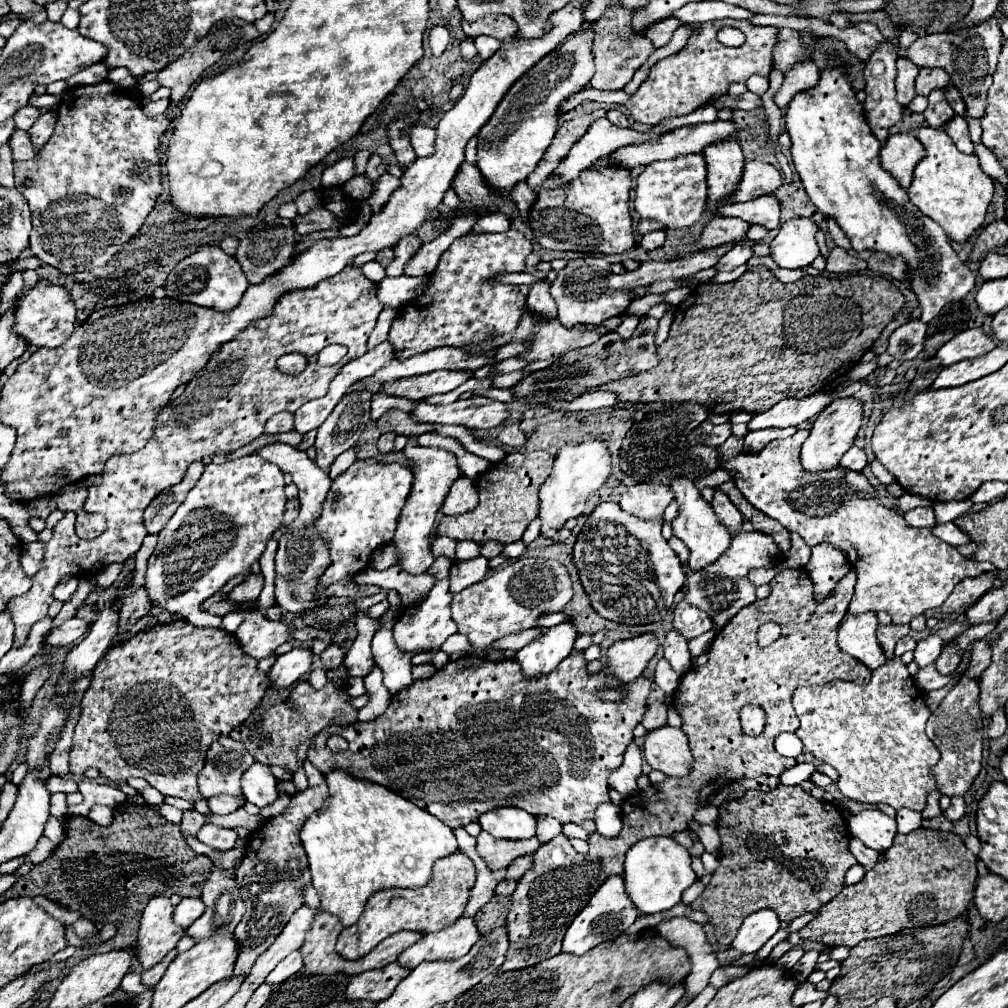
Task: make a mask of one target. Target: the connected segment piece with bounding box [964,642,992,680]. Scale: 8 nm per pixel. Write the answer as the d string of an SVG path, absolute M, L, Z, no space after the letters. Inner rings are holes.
M974 642L974 650L972 650L972 664L968 668L968 672L964 676L970 678L980 678L980 674L990 666L990 658L992 658L992 650L986 642Z

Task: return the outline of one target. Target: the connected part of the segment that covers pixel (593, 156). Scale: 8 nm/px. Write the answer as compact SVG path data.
M596 118L588 132L572 146L570 154L558 164L554 170L556 176L560 176L560 184L574 182L582 170L590 168L596 160L608 156L608 152L614 152L618 146L624 144L640 144L646 140L652 140L648 132L638 132L630 128L630 134L624 128L616 128L606 118Z

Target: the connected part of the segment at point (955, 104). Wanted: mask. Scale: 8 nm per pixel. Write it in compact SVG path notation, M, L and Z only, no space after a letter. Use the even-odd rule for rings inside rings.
M948 86L948 90L944 92L944 96L946 96L948 104L954 108L954 112L960 114L960 116L964 116L966 108L964 108L964 102L962 102L962 98L960 98L960 92L958 92L954 86Z

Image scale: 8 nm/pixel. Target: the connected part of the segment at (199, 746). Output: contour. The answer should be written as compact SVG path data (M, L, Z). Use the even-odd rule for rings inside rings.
M186 620L156 624L110 648L100 664L96 664L94 680L84 694L82 716L74 732L70 772L82 776L94 766L112 782L138 776L164 796L178 796L190 802L202 800L196 778L204 768L206 750L214 740L228 736L250 716L268 686L268 676L258 670L258 660L242 650L234 634L220 628L196 628Z

